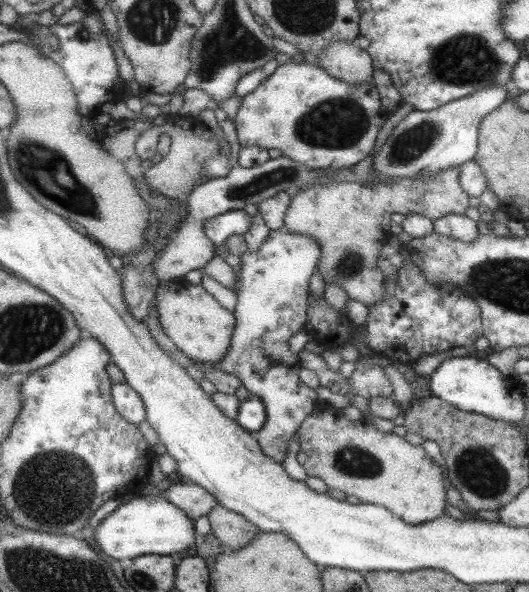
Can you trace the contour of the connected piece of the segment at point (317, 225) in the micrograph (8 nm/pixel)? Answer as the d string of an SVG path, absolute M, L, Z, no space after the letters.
M460 165L441 169L436 173L420 177L392 177L391 179L370 179L367 187L353 181L333 182L332 184L314 185L307 190L297 192L289 201L283 218L283 228L288 233L299 233L311 237L320 250L316 269L323 283L339 285L349 299L360 301L366 306L375 304L383 298L382 272L376 266L380 248L390 237L389 221L393 213L408 216L419 214L431 220L449 214L465 215L470 196L459 186L458 176L464 172Z

